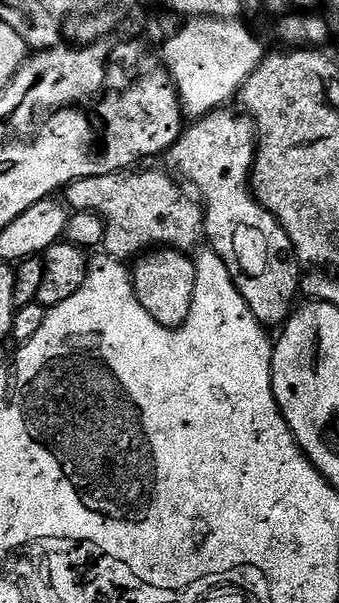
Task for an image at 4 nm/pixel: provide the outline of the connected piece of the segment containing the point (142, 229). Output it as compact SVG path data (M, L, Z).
M124 170L74 180L65 189L68 200L66 203L75 212L96 212L103 219L105 222L103 248L106 255L113 257L114 260L131 262L148 250L194 253L194 248L199 243L202 245L205 240L202 207L194 199L191 201L166 171L134 172Z

